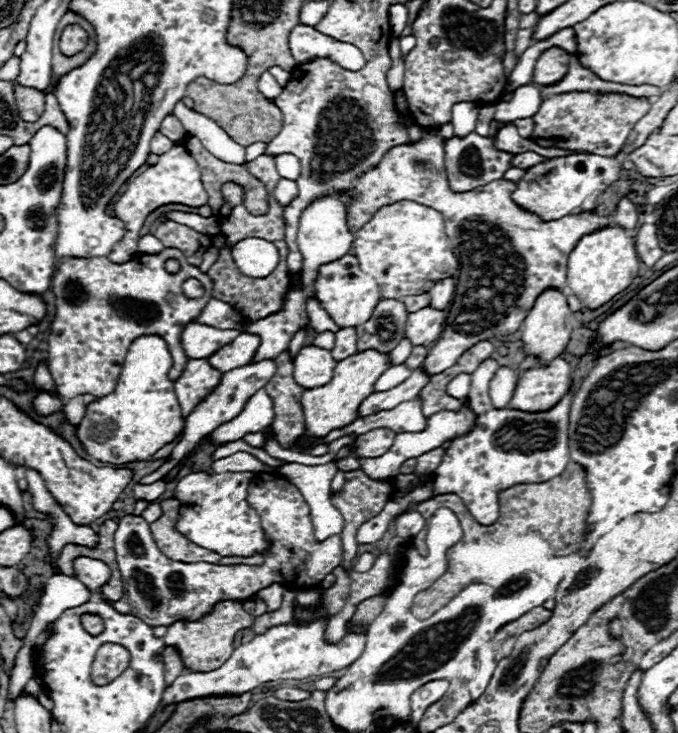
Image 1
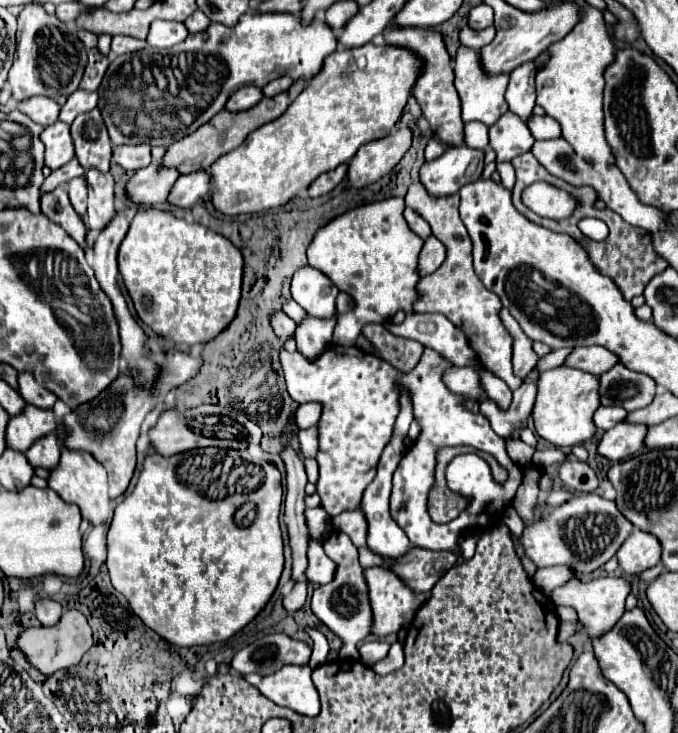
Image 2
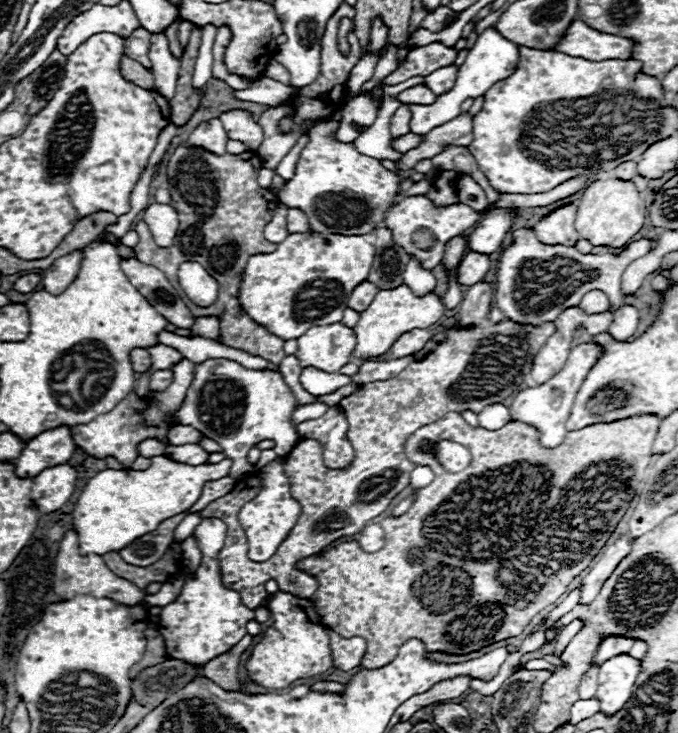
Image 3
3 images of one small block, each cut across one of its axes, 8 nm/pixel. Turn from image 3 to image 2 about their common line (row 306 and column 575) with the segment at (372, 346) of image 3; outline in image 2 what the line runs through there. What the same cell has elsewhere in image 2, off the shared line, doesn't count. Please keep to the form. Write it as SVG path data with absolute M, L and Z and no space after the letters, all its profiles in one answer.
M560 366L542 372L538 380L538 396L534 404L534 426L536 432L556 446L576 446L590 440L596 434L592 420L600 406L600 378L584 370Z

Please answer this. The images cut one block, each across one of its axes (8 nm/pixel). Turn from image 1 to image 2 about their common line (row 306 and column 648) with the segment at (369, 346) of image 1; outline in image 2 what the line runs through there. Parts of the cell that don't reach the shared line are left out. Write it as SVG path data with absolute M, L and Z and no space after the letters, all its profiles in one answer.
M618 364L600 376L600 400L604 406L622 406L628 412L644 408L656 396L656 382L646 374Z

